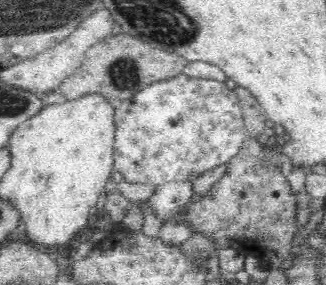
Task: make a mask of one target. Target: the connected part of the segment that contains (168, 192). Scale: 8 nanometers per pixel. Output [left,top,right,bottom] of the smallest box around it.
[147,180,195,222]

